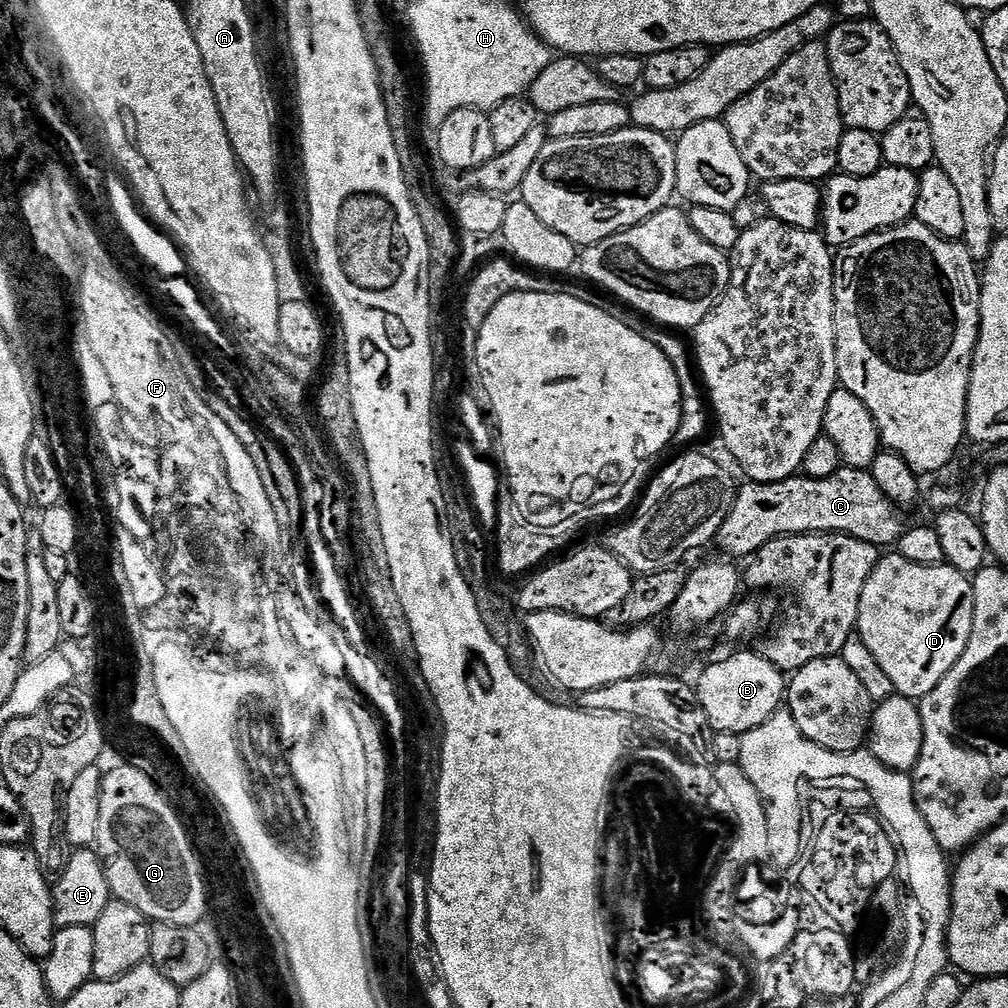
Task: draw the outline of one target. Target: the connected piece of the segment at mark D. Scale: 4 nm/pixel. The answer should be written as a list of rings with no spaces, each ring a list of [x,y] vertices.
[[[895,554],[881,555],[874,566],[866,586],[862,586],[862,602],[858,602],[856,632],[866,642],[870,654],[878,661],[878,666],[886,670],[895,695],[904,696],[917,702],[924,699],[942,678],[962,658],[966,642],[974,626],[974,590],[971,579],[945,562],[938,566],[918,566],[918,562],[906,562],[906,558]]]

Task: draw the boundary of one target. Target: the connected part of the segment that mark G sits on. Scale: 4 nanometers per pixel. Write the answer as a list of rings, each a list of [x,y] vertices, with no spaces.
[[[123,767],[104,772],[98,834],[94,845],[104,865],[109,893],[115,899],[126,902],[126,906],[134,906],[134,910],[157,924],[173,924],[183,928],[199,925],[199,920],[210,912],[210,888],[189,829],[176,817],[179,816],[177,809],[168,803],[167,796],[157,788],[153,780],[146,778],[142,770]]]

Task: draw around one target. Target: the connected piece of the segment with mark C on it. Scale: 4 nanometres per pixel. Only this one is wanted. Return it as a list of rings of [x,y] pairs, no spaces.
[[[841,466],[830,478],[817,480],[797,474],[769,484],[744,482],[739,485],[734,506],[726,514],[726,522],[722,522],[714,544],[728,558],[751,558],[766,542],[803,532],[843,532],[867,544],[892,546],[906,527],[900,512],[898,505],[882,494],[871,471],[862,468]]]

